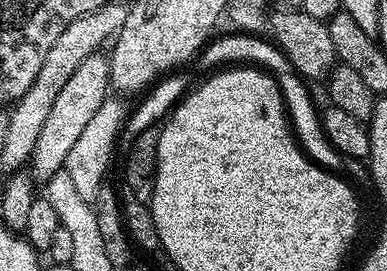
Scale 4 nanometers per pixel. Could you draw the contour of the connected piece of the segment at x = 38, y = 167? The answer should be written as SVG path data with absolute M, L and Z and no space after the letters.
M103 52L91 53L82 64L74 70L74 75L62 86L62 92L54 98L54 107L50 107L50 115L46 115L46 123L42 123L42 131L38 131L38 143L34 143L34 151L30 158L30 173L37 182L48 181L61 172L74 147L74 142L82 136L82 130L90 124L90 119L98 115L98 107L109 100L112 76L110 63Z

